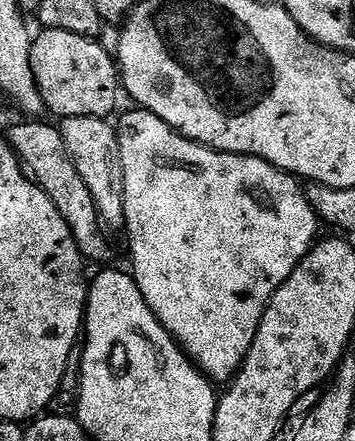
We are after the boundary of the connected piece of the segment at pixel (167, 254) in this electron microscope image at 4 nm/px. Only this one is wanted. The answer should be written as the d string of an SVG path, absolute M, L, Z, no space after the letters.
M130 108L130 111L116 122L116 129L124 168L124 216L126 217L124 234L130 237L134 282L140 288L148 308L152 308L152 312L160 320L162 327L186 351L186 357L210 379L211 383L229 383L244 364L248 348L252 348L252 340L256 340L256 332L260 328L260 320L264 316L266 305L270 303L280 284L284 284L284 280L292 276L300 260L304 260L304 256L308 256L315 242L319 241L319 216L308 204L306 191L300 185L299 179L277 170L272 164L252 154L225 154L210 146L201 146L199 142L188 140L184 135L177 134L168 124L164 124L164 120L160 120L160 116L156 116L150 110Z

